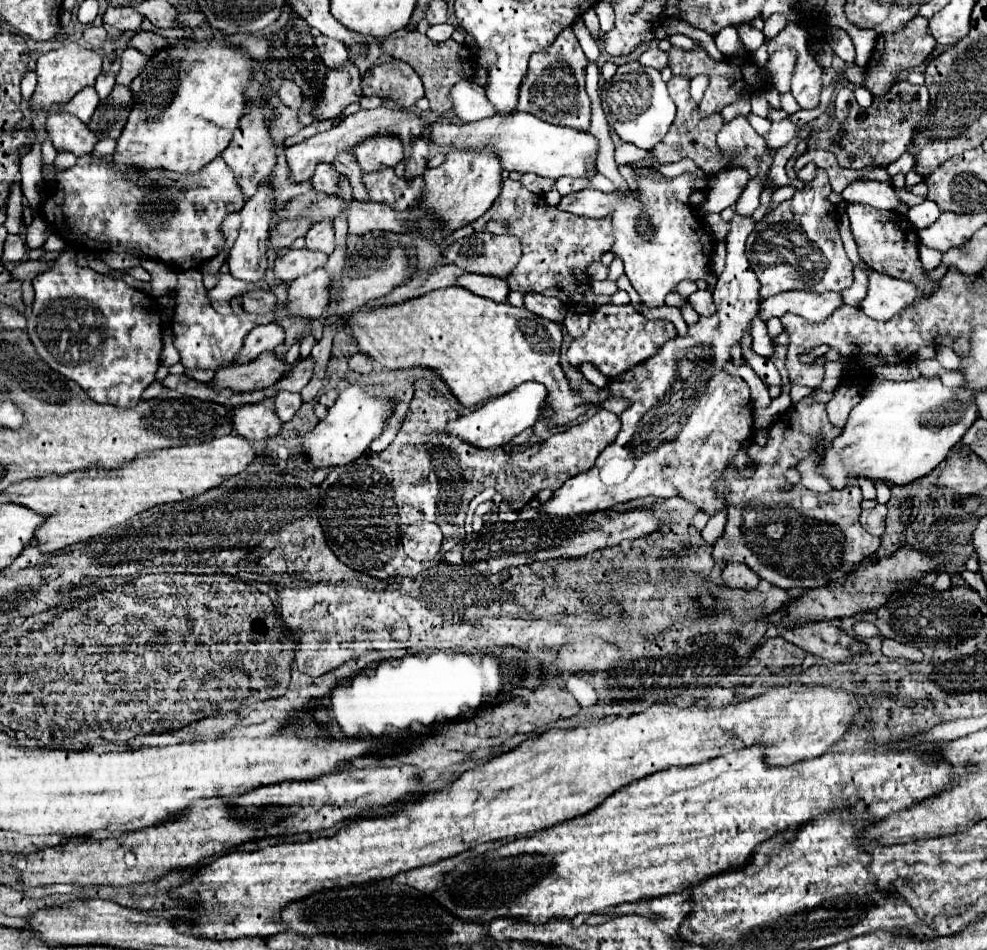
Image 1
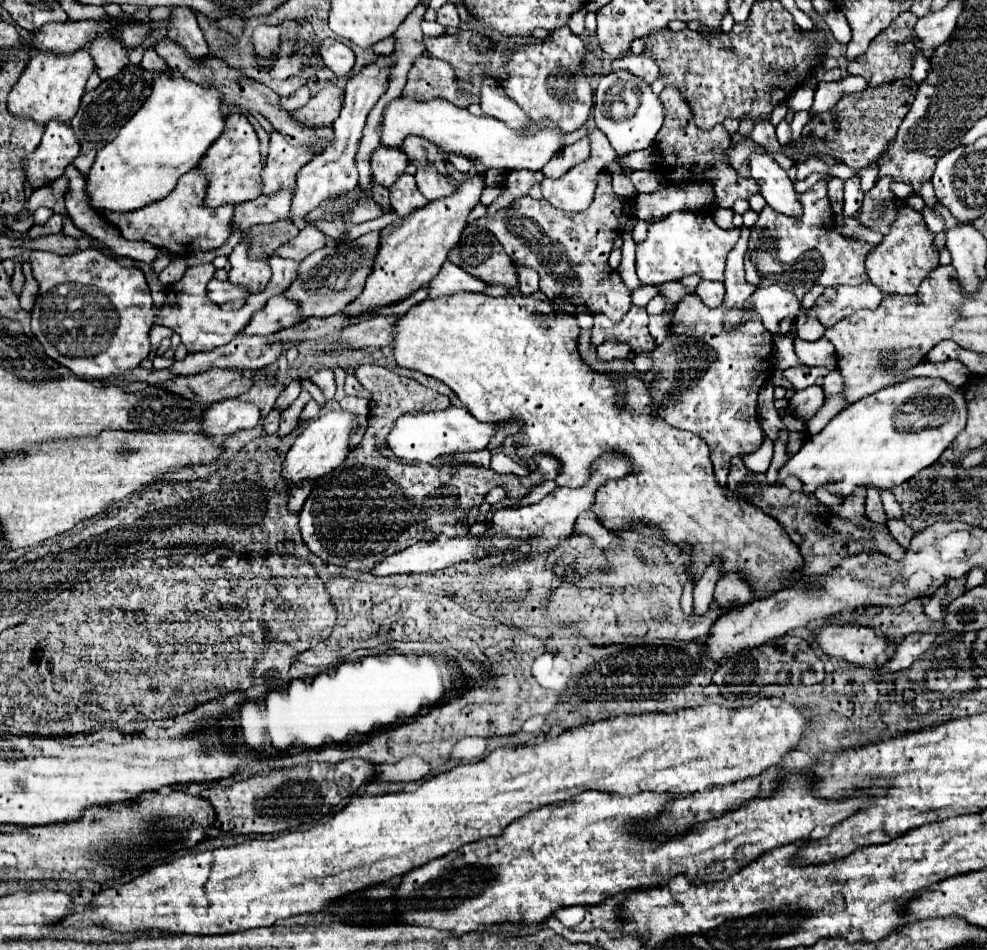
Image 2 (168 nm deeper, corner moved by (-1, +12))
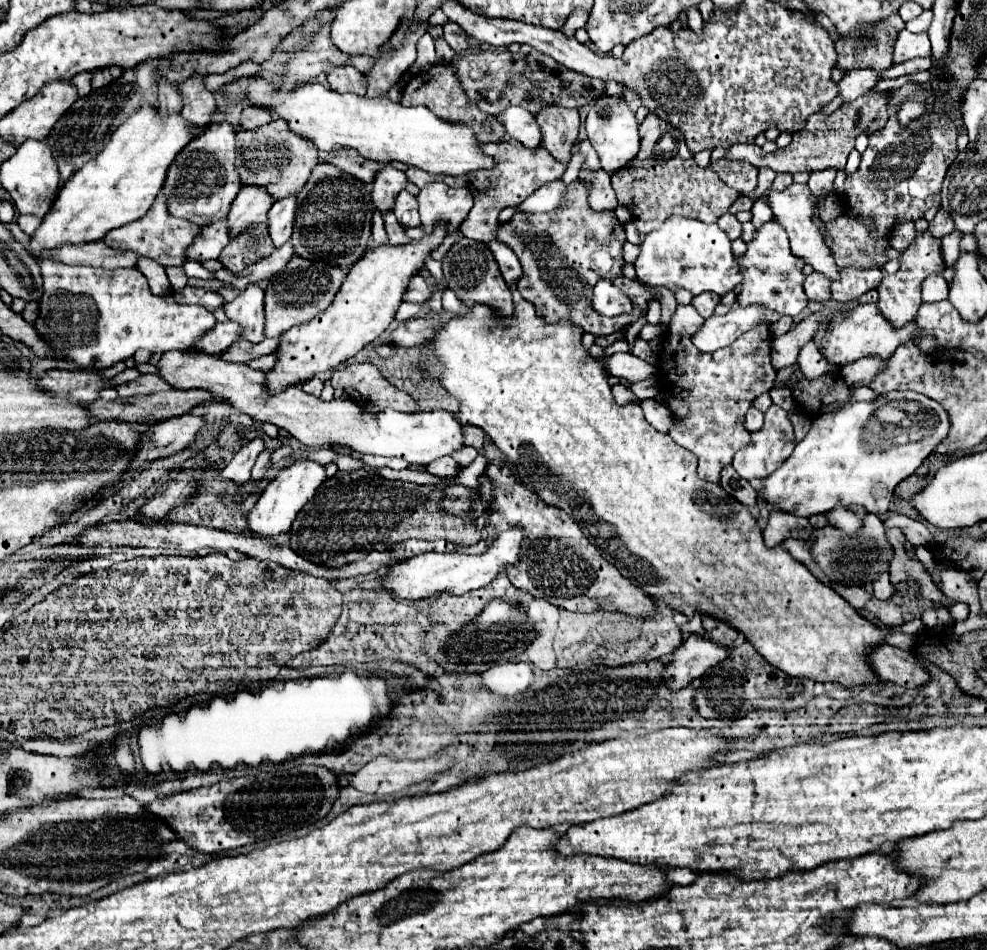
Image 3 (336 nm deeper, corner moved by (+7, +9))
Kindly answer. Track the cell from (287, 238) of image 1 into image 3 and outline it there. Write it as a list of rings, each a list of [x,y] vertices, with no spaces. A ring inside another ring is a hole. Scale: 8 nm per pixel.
[[[262,223],[258,229],[254,229],[252,233],[242,231],[238,233],[220,253],[220,261],[224,263],[226,269],[230,269],[232,273],[240,273],[244,271],[248,265],[256,263],[258,259],[268,257],[274,251],[274,243],[270,239],[268,233],[268,225]]]

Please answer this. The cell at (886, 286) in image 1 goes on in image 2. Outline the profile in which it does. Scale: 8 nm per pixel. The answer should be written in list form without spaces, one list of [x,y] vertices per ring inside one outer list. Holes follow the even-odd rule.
[[[872,282],[858,284],[858,286],[842,284],[836,288],[834,300],[818,298],[814,308],[816,308],[816,318],[820,320],[820,324],[830,328],[838,320],[850,316],[852,312],[860,308],[870,308],[870,310],[878,308],[882,300],[884,300],[884,292],[880,292]]]

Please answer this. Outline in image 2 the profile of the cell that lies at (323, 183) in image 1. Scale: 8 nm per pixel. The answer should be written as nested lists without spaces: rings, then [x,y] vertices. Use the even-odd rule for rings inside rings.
[[[382,56],[376,62],[370,62],[364,66],[356,76],[352,76],[344,88],[344,106],[340,110],[340,116],[332,124],[336,132],[336,142],[324,152],[314,156],[296,176],[296,188],[294,188],[294,198],[292,198],[292,212],[290,212],[290,222],[302,230],[306,226],[306,214],[308,210],[314,210],[320,206],[322,200],[344,194],[352,190],[358,184],[358,170],[356,170],[356,152],[358,152],[358,142],[362,138],[362,130],[366,124],[366,116],[376,104],[376,100],[388,90],[388,80],[390,80],[390,68],[392,68],[392,56]]]

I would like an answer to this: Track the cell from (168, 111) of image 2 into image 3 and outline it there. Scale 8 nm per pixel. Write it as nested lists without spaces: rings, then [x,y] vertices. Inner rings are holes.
[[[142,105],[138,113],[134,113],[130,119],[126,119],[114,133],[104,151],[100,151],[92,161],[88,161],[78,173],[74,173],[64,189],[58,191],[54,205],[50,213],[44,217],[42,225],[36,229],[32,235],[32,253],[38,253],[38,249],[48,249],[48,247],[58,247],[64,243],[90,243],[90,241],[100,241],[110,229],[122,227],[126,223],[132,223],[140,217],[146,215],[146,211],[152,207],[156,195],[166,183],[166,175],[170,165],[174,163],[176,155],[196,137],[198,127],[192,125],[190,121],[184,121],[180,113],[170,113],[162,115],[158,107],[152,105]]]

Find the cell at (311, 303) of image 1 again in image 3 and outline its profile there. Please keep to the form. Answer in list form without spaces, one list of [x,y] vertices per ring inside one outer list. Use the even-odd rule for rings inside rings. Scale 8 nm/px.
[[[224,321],[224,323],[214,325],[214,329],[210,329],[210,333],[206,333],[206,337],[202,337],[202,345],[198,345],[198,351],[220,355],[240,337],[242,337],[240,323]]]

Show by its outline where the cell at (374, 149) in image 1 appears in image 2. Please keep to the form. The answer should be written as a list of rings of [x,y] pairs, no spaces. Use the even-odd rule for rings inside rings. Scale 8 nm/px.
[[[380,146],[372,156],[374,180],[384,188],[392,186],[406,172],[406,166],[408,166],[408,158],[402,150]]]

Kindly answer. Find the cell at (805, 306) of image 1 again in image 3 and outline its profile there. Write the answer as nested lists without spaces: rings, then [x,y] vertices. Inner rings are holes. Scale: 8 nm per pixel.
[[[734,303],[726,315],[712,315],[706,319],[702,329],[694,335],[694,345],[702,351],[718,351],[722,347],[732,345],[742,333],[750,331],[752,327],[764,323],[770,325],[764,317],[764,305],[748,305],[742,307]]]

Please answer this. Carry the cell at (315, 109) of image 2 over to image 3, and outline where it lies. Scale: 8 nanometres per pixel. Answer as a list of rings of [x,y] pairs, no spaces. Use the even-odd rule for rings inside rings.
[[[274,119],[252,131],[238,131],[238,173],[242,183],[266,185],[270,193],[274,193],[274,201],[278,197],[288,197],[290,193],[298,193],[310,177],[310,171],[320,161],[318,149],[310,139],[294,133],[284,119]]]

